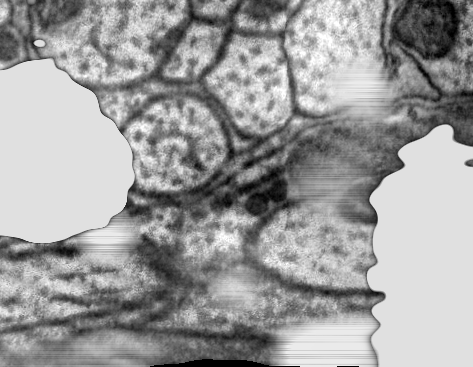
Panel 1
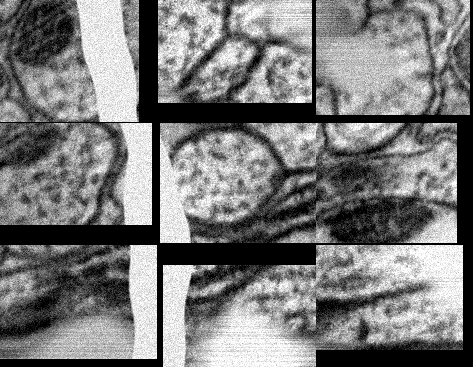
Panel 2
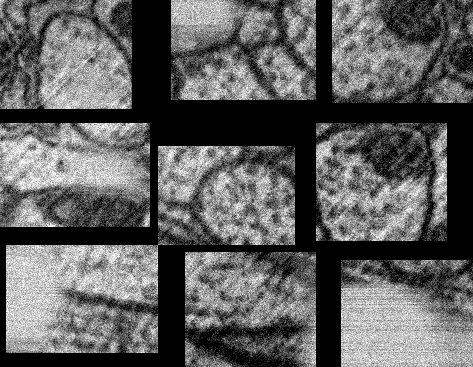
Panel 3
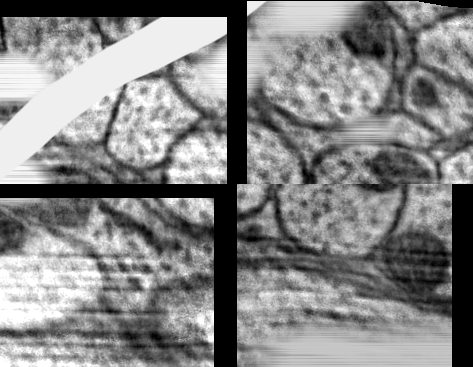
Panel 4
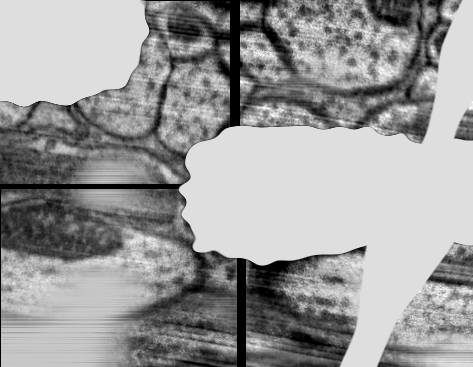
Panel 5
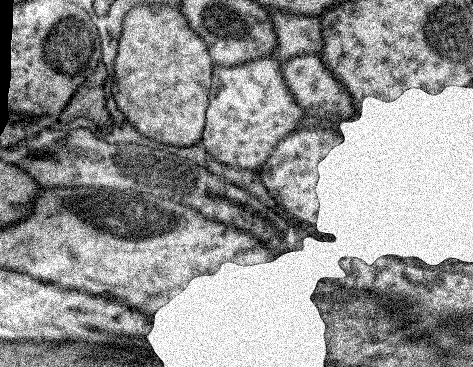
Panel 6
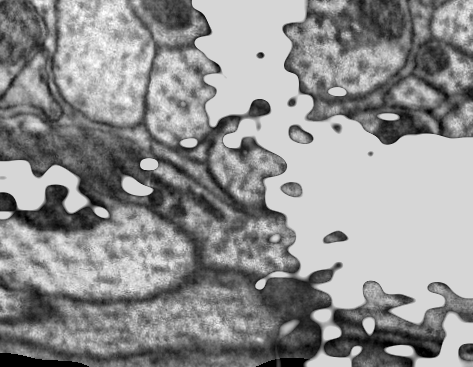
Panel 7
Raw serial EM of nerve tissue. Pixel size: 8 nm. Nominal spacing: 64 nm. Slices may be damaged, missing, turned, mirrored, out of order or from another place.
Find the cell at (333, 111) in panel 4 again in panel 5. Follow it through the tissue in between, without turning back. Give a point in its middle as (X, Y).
(356, 25)

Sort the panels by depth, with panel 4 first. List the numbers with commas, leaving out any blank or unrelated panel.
4, 5, 1, 7, 6, 2, 3

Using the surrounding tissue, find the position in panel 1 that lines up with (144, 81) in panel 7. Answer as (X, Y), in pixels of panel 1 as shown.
(292, 74)

